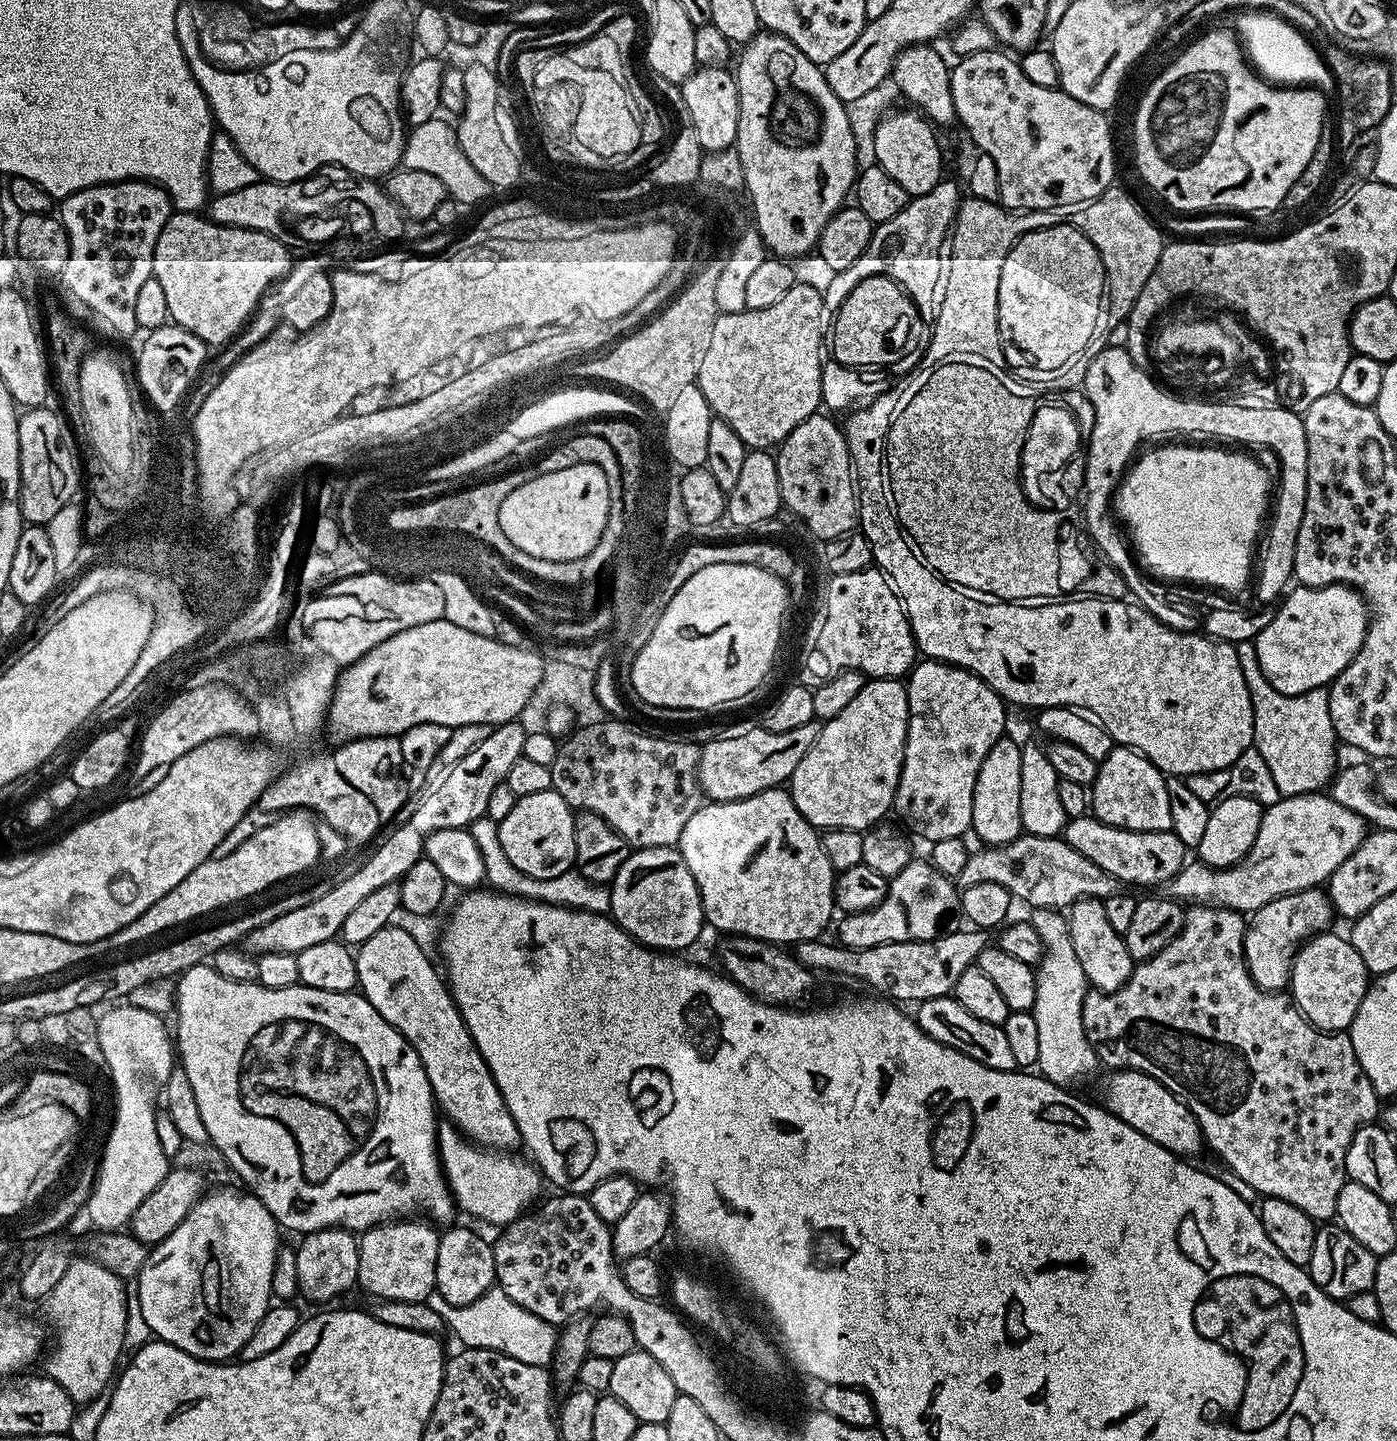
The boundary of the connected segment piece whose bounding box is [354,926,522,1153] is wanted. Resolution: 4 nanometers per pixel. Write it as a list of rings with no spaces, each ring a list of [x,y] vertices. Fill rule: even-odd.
[[[389,926],[378,930],[378,934],[374,934],[374,938],[366,938],[364,944],[359,945],[355,949],[354,955],[356,958],[356,982],[359,991],[364,997],[370,1002],[370,1006],[374,1006],[374,1010],[378,1010],[378,1014],[382,1018],[386,1018],[386,1022],[390,1022],[392,1030],[400,1035],[402,1040],[410,1042],[410,1046],[414,1046],[414,1050],[418,1054],[420,1059],[420,1065],[426,1070],[426,1078],[430,1082],[432,1087],[432,1098],[433,1101],[441,1113],[444,1112],[446,1115],[447,1123],[455,1126],[464,1136],[467,1136],[473,1144],[479,1144],[481,1148],[490,1148],[498,1152],[511,1153],[513,1150],[519,1149],[521,1147],[522,1141],[520,1139],[520,1131],[518,1126],[514,1122],[514,1118],[510,1114],[510,1110],[506,1106],[506,1102],[502,1098],[502,1094],[498,1090],[498,1086],[494,1082],[492,1077],[492,1072],[488,1069],[488,1063],[482,1058],[482,1054],[478,1050],[478,1046],[474,1042],[474,1038],[470,1034],[470,1030],[466,1026],[466,1022],[462,1018],[462,1014],[458,1010],[455,1000],[452,999],[452,993],[445,981],[436,973],[436,968],[432,965],[432,960],[427,956],[426,953],[420,949],[420,944],[407,932],[404,928],[396,928],[397,926]]]

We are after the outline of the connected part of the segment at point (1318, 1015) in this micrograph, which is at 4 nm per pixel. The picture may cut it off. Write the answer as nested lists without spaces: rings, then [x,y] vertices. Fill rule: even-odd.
[[[1329,930],[1319,936],[1306,940],[1296,959],[1292,962],[1292,983],[1290,995],[1296,1001],[1300,1013],[1321,1032],[1343,1032],[1352,1027],[1354,1014],[1358,1014],[1358,1006],[1362,1006],[1362,998],[1368,992],[1370,973],[1362,962],[1362,954],[1354,950],[1351,939],[1335,936],[1335,931]]]

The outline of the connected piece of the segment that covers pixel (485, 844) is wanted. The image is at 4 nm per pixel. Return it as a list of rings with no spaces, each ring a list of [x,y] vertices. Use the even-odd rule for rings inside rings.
[[[486,814],[481,820],[476,820],[470,831],[478,850],[482,852],[485,881],[495,891],[504,892],[507,896],[520,896],[524,900],[541,900],[543,904],[557,904],[563,908],[583,908],[585,912],[608,914],[612,911],[612,889],[606,884],[595,884],[587,880],[579,870],[563,872],[558,878],[530,878],[506,858],[506,850],[502,850],[500,841],[500,826]]]

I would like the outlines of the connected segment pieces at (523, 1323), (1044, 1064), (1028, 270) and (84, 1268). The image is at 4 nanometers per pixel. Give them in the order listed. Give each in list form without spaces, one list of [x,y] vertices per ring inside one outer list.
[[[493,1286],[482,1298],[474,1298],[466,1306],[452,1306],[435,1290],[428,1295],[427,1304],[442,1318],[445,1329],[453,1332],[464,1348],[485,1348],[498,1350],[510,1358],[518,1358],[518,1362],[530,1362],[534,1366],[548,1366],[553,1363],[558,1332],[538,1314],[530,1314],[530,1310],[522,1310],[518,1302],[506,1298],[501,1288]]]
[[[1050,908],[1033,911],[1031,915],[1030,923],[1044,943],[1044,956],[1036,968],[1036,993],[1031,1011],[1034,1022],[1038,1022],[1038,1072],[1051,1084],[1073,1086],[1098,1068],[1096,1052],[1086,1038],[1086,1026],[1082,1026],[1082,1002],[1089,994],[1090,985],[1078,962],[1078,954],[1074,954],[1067,919]]]
[[[1054,222],[1048,228],[1036,228],[1012,245],[1002,262],[998,283],[997,329],[1000,349],[1009,369],[1020,372],[1048,372],[1055,374],[1073,363],[1076,356],[1097,335],[1096,324],[1106,300],[1104,263],[1090,238],[1079,232],[1070,222]]]
[[[76,1258],[66,1274],[62,1274],[58,1286],[54,1286],[54,1290],[50,1290],[50,1294],[42,1301],[48,1324],[56,1335],[56,1341],[44,1360],[43,1371],[70,1394],[72,1403],[77,1406],[88,1404],[100,1395],[103,1397],[117,1375],[120,1355],[124,1352],[124,1335],[128,1332],[128,1304],[130,1308],[130,1292],[124,1288],[127,1288],[125,1281],[120,1280],[118,1274],[110,1274],[110,1270],[87,1258]]]

